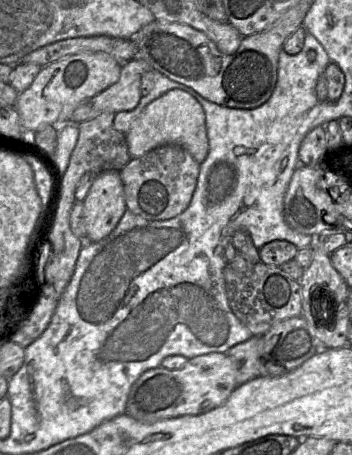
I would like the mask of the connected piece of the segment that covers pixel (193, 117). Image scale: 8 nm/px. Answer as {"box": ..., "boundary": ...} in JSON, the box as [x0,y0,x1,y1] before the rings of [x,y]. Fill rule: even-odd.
{"box":[126,89,209,164],"boundary":[[[179,89],[169,90],[143,109],[126,133],[126,140],[131,159],[163,145],[179,145],[201,164],[209,151],[204,109],[191,94]]]}

